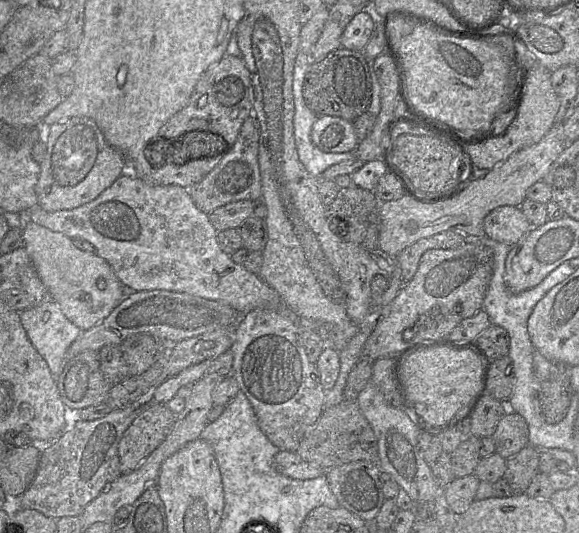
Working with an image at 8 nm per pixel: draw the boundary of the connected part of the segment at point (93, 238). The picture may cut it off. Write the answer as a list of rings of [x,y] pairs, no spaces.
[[[125,172],[89,203],[74,209],[54,212],[47,212],[36,205],[28,209],[24,217],[51,231],[89,241],[95,247],[95,253],[111,266],[125,288],[133,291],[167,290],[187,293],[223,302],[242,314],[255,309],[275,311],[303,330],[304,346],[305,338],[321,339],[326,346],[333,346],[334,336],[337,336],[337,330],[342,328],[296,315],[258,275],[250,273],[243,265],[234,263],[231,255],[221,250],[217,241],[218,231],[211,224],[208,215],[196,207],[188,189],[178,185],[152,186],[130,172]]]

